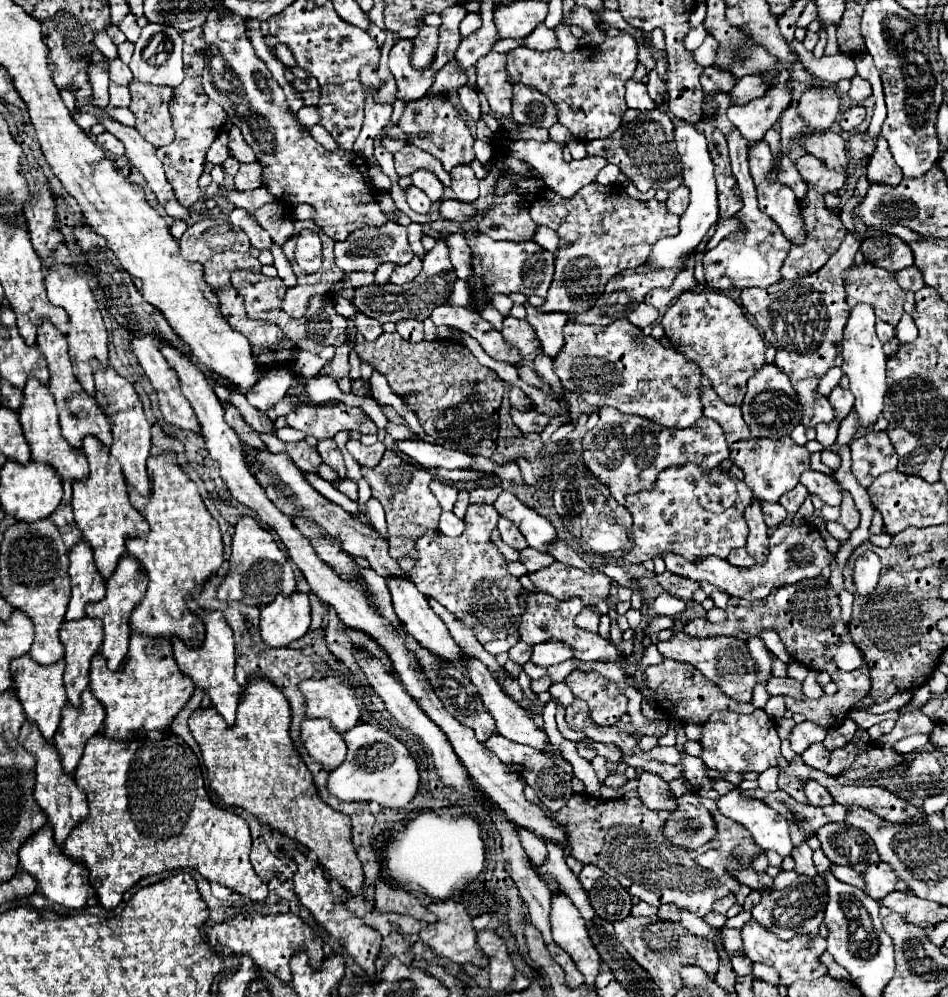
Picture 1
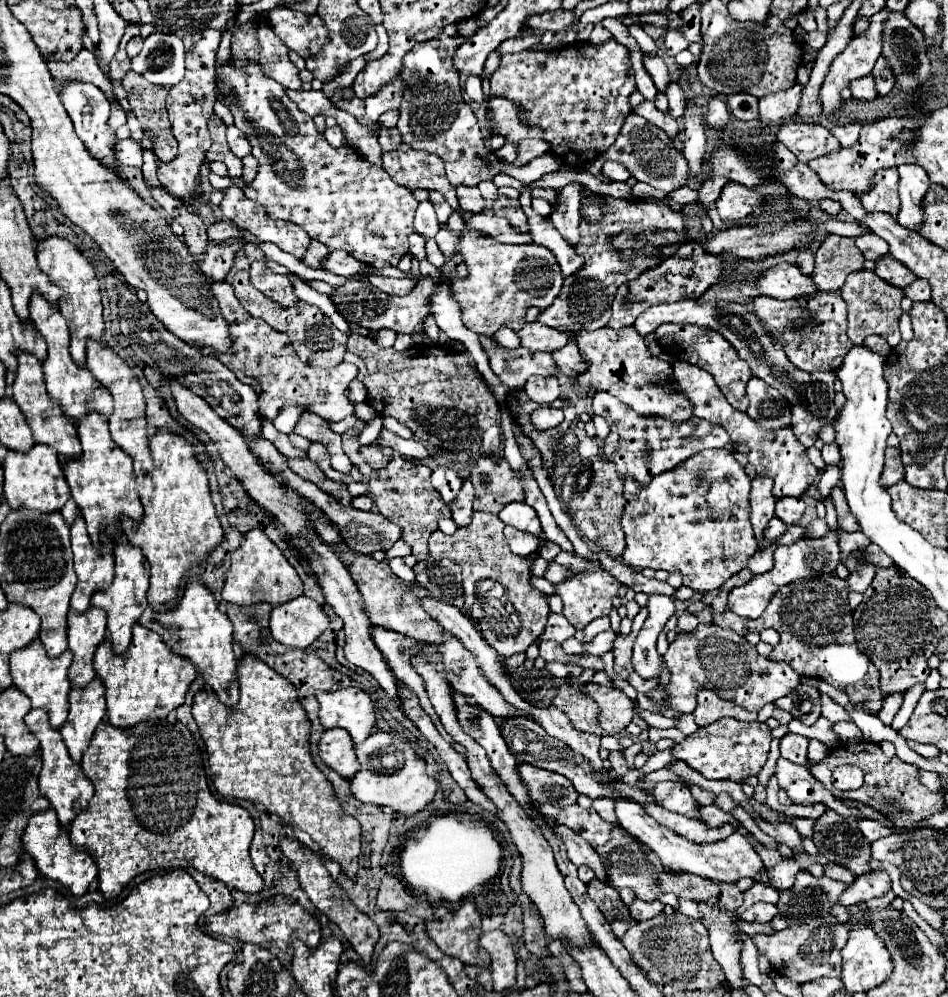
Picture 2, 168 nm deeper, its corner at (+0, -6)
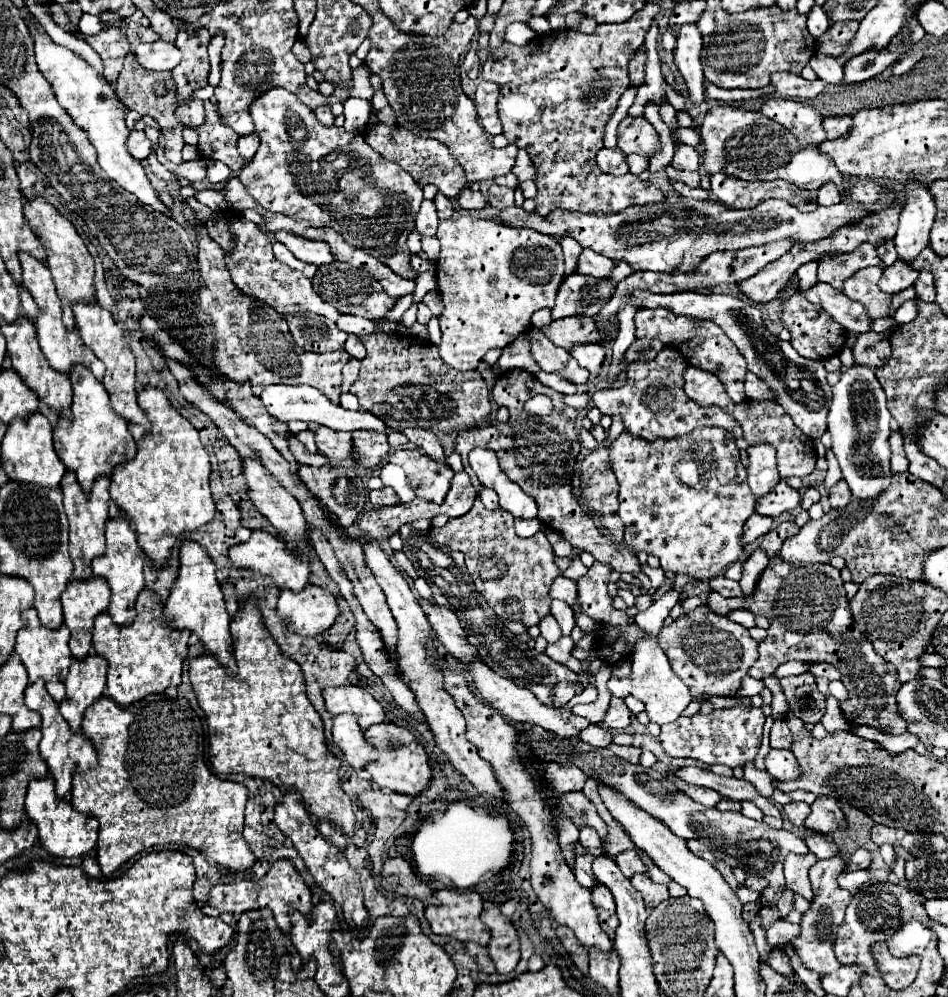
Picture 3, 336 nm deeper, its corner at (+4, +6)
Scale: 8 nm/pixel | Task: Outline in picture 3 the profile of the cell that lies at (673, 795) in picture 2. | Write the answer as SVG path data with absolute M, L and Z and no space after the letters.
M668 776L668 780L670 780L670 782L674 782L674 784L678 786L678 790L682 790L684 794L688 794L692 800L696 800L696 802L700 802L700 804L704 804L704 806L708 806L708 808L714 808L714 806L722 800L722 796L720 796L718 792L710 790L710 788L692 786L692 784L686 784L686 782L682 782L682 780L678 780L678 778L672 778L672 776Z

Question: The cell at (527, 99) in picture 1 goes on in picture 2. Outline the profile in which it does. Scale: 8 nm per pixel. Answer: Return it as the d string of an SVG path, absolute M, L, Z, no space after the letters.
M492 98L490 110L494 110L494 132L506 136L508 142L518 142L524 138L542 138L540 126L526 126L522 118L518 118L518 106L506 98Z

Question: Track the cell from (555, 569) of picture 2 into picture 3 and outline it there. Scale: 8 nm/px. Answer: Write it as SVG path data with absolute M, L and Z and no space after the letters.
M574 550L574 554L576 554L576 558L574 558L574 562L570 564L570 568L566 570L566 572L562 572L562 576L566 576L566 578L570 578L570 580L578 580L578 578L582 578L582 574L586 574L586 566L580 562L580 550Z

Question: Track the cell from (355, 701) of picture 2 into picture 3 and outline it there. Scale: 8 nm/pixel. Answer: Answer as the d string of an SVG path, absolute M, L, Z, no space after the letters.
M336 686L326 688L322 694L326 700L326 710L330 714L338 716L342 712L354 712L360 718L362 730L386 720L382 706L362 686Z

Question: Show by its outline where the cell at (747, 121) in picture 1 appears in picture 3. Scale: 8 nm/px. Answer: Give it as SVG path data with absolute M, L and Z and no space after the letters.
M776 72L772 76L772 84L776 86L776 96L780 98L788 98L788 100L808 100L808 98L816 98L826 82L822 80L804 80L800 74L792 74L792 72Z

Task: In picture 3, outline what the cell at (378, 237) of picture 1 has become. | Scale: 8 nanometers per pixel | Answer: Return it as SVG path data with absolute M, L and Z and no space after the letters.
M278 230L274 236L276 236L278 242L282 242L302 262L310 262L310 264L322 266L322 264L328 264L328 262L334 260L334 256L330 252L330 246L326 242L306 240L302 236L288 234L286 230Z

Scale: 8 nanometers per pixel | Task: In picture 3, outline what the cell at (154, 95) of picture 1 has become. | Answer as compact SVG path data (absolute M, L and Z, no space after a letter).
M128 54L126 60L124 60L124 68L122 68L122 72L120 72L120 78L118 78L118 82L114 84L114 88L116 88L118 98L120 98L130 110L140 112L142 116L152 116L152 118L158 122L158 126L160 126L160 130L162 130L162 134L164 134L164 138L166 138L166 150L164 150L166 158L168 158L172 164L182 164L182 162L184 162L184 160L182 160L182 148L184 148L182 130L184 130L184 128L182 128L182 122L178 122L178 118L174 118L174 90L168 92L166 96L156 96L154 90L152 90L152 86L154 86L154 82L158 82L158 80L170 80L170 74L158 74L158 72L144 70L144 68L136 62L136 58L134 58L132 54Z

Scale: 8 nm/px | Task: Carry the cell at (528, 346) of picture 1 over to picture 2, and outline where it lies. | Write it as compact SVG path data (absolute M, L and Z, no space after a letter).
M538 322L526 324L518 332L518 338L520 338L520 346L534 352L552 352L562 348L568 342L566 334L560 334L558 330L550 330L550 326L544 326Z

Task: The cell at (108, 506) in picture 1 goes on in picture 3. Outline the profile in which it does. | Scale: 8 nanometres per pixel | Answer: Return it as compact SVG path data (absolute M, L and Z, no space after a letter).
M74 366L70 370L70 380L74 388L72 398L72 418L70 422L58 422L54 428L54 448L68 470L72 470L80 486L90 492L90 486L98 474L108 474L116 466L128 462L136 456L136 442L128 430L128 422L114 414L110 406L110 396L102 382L86 370L86 366Z

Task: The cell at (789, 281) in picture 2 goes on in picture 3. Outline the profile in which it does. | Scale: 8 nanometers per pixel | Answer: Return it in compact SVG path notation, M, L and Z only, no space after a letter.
M818 282L814 288L804 292L804 296L812 304L822 306L848 332L860 334L860 332L868 332L872 326L872 318L866 314L866 308L862 304L846 298L846 294L834 290L832 286Z

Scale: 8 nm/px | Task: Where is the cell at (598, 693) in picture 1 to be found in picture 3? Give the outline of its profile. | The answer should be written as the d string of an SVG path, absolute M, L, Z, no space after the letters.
M612 698L610 710L606 712L606 718L604 718L602 726L604 726L604 728L616 728L616 730L622 730L622 728L630 726L634 718L636 718L636 714L628 710L628 706L624 704L622 698Z

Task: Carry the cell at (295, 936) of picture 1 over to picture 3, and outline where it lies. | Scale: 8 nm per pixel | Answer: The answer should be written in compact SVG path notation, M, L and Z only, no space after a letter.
M286 858L276 860L272 868L260 878L260 880L242 880L234 884L218 884L212 888L210 894L210 906L230 912L230 914L242 914L246 910L258 910L258 908L270 908L276 916L276 922L282 932L290 932L290 908L298 910L302 914L308 914L312 910L312 896L310 888L304 884L302 876L294 868L294 864Z

